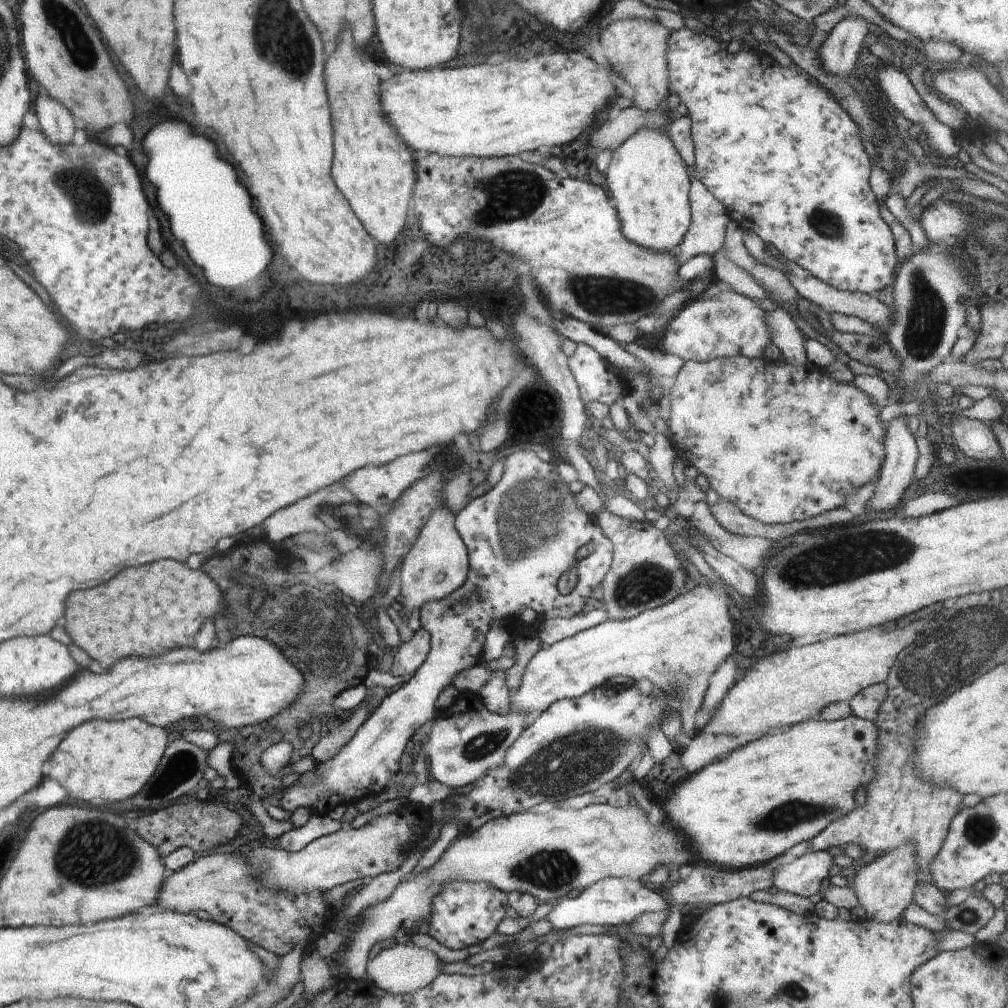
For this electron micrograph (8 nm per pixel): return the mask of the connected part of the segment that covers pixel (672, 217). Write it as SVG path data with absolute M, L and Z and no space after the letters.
M640 129L624 141L620 147L611 152L612 158L605 174L607 176L608 190L610 190L610 203L617 210L621 222L623 235L641 247L670 253L684 238L691 221L691 208L689 190L691 180L686 173L687 164L680 156L679 150L674 146L666 129Z

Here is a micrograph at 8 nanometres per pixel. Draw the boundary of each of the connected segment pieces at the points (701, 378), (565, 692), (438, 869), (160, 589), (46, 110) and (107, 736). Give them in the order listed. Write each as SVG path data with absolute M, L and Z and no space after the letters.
M745 356L720 357L717 359L699 361L686 361L675 374L676 380L672 384L669 397L671 400L670 416L667 422L668 433L673 443L673 449L684 456L688 456L690 464L695 466L700 474L706 477L709 488L724 501L730 501L745 515L755 518L757 521L770 524L791 523L805 521L846 504L846 498L856 488L877 480L883 460L885 459L885 438L888 424L880 419L881 406L862 392L856 385L834 381L825 369L814 363L806 362L799 367L788 364L785 360L780 362L769 360L765 357L749 359Z
M718 581L704 582L696 588L685 590L672 602L645 610L638 616L621 620L606 620L596 626L577 632L574 636L557 643L542 646L524 669L520 686L509 697L509 709L526 714L542 714L552 703L560 699L575 699L600 685L606 684L612 676L626 676L635 682L650 680L656 688L673 696L673 708L679 712L684 730L696 728L697 712L702 704L708 681L734 650L733 623L728 607L732 598Z
M595 802L591 805L588 805L582 809L559 809L558 807L552 808L550 811L544 814L537 814L524 811L523 813L515 813L514 815L506 815L499 816L498 818L493 818L489 820L487 823L484 823L480 828L476 829L473 833L470 833L468 836L464 836L463 838L459 838L456 842L451 842L448 845L448 848L442 854L442 858L436 861L436 864L432 865L431 869L422 871L417 874L415 877L412 877L410 880L406 882L401 882L396 890L392 893L392 896L385 900L382 904L377 904L376 906L371 907L366 910L366 912L362 912L362 916L360 916L360 920L358 920L358 924L350 930L351 938L349 939L349 944L346 946L345 952L345 961L346 964L343 967L344 971L348 971L349 974L352 975L352 979L356 982L361 982L366 977L366 965L368 960L368 954L370 954L371 947L376 944L376 942L380 942L380 940L392 940L396 938L396 931L401 930L401 923L404 920L413 920L414 922L422 923L423 920L429 924L429 920L431 919L431 900L435 899L436 895L441 893L441 888L443 884L451 883L456 879L464 879L468 882L477 883L486 883L489 887L496 887L498 890L505 892L506 894L516 891L517 893L528 893L534 896L539 904L541 903L552 903L554 904L557 900L564 899L570 890L574 890L574 888L578 888L578 890L584 890L588 888L590 885L593 885L595 882L598 882L600 879L604 877L625 877L634 880L639 880L642 876L646 876L646 874L650 874L650 872L654 872L658 866L668 866L668 864L672 864L674 868L681 867L684 865L693 866L697 862L697 854L696 850L694 850L694 846L692 846L692 842L690 838L686 840L685 836L681 834L680 831L676 830L674 826L670 826L670 824L652 824L650 819L648 819L648 810L649 809L641 809L634 804L629 804L625 807L614 807L609 803L599 803Z
M160 560L140 568L124 568L116 580L100 584L92 590L72 592L72 596L68 596L68 616L64 616L64 620L68 624L68 632L72 632L72 640L76 640L76 646L80 646L92 662L96 662L98 668L92 672L106 672L108 666L126 656L160 656L176 646L192 648L194 634L202 622L220 612L222 596L208 574L202 570L190 570L186 564L174 560Z
M41 91L34 107L39 120L40 130L57 145L65 145L72 140L76 122L72 114L58 100L50 98L46 91Z
M137 718L84 722L62 740L49 760L48 776L57 780L72 802L102 806L138 795L156 772L172 732Z

